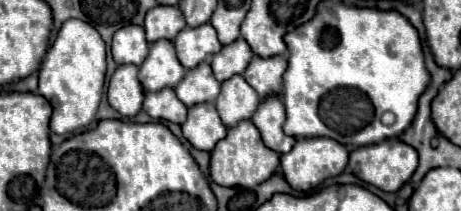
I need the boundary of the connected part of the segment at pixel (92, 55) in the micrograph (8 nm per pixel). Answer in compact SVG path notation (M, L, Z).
M77 18L63 22L39 70L39 94L45 96L53 108L51 132L67 134L91 124L103 94L107 70L105 54L105 42L93 26L87 26L87 22L79 22Z

